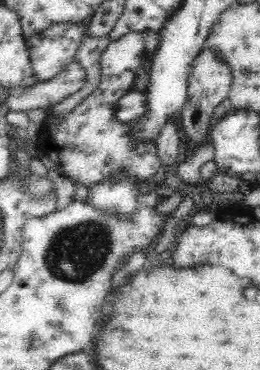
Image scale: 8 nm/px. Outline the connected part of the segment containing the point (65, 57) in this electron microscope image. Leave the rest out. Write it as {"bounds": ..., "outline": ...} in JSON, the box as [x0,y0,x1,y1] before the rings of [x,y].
{"bounds":[26,21,86,83],"outline":[[[84,21],[57,23],[26,38],[29,59],[38,83],[48,82],[68,68],[85,38],[86,28]]]}

